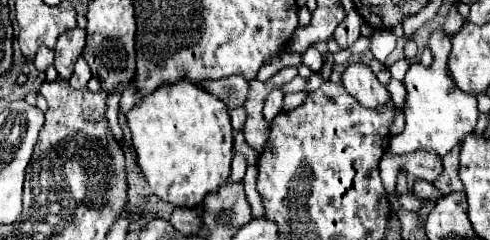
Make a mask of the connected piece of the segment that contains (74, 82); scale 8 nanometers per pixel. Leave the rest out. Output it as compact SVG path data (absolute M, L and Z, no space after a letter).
M79 57L79 61L75 63L75 69L73 69L73 75L69 79L69 85L73 89L81 89L87 85L89 79L91 79L91 69L87 69L87 63L83 61L83 57Z

